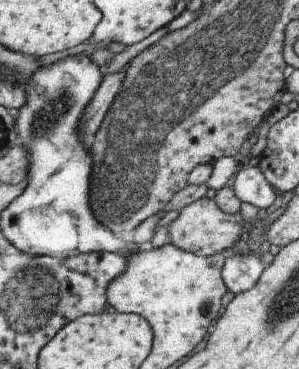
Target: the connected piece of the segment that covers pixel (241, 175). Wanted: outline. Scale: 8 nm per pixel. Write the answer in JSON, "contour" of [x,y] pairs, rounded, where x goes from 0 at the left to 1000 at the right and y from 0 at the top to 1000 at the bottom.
{"contour":[[[809,447],[773,482],[786,534],[809,550],[833,550],[863,569],[890,569],[913,547],[913,515],[860,455]]]}

